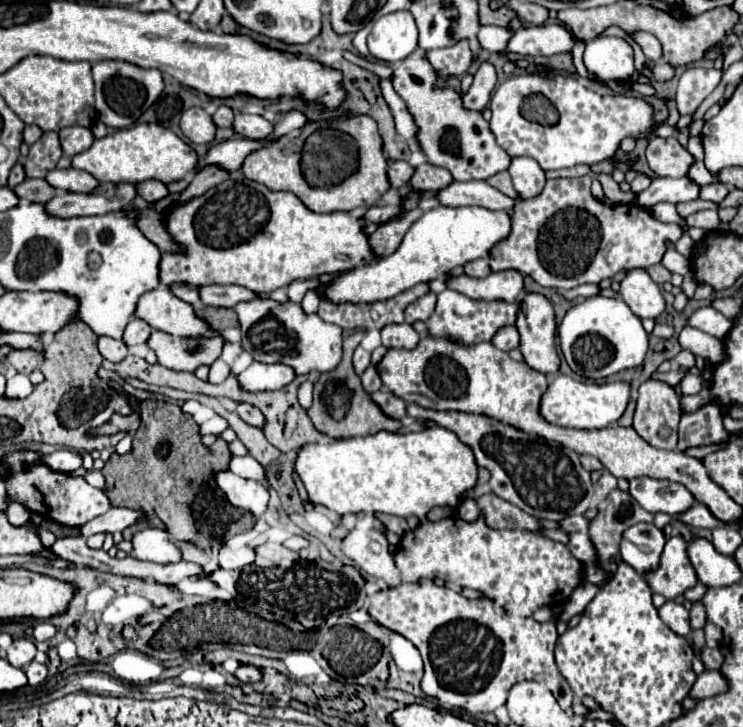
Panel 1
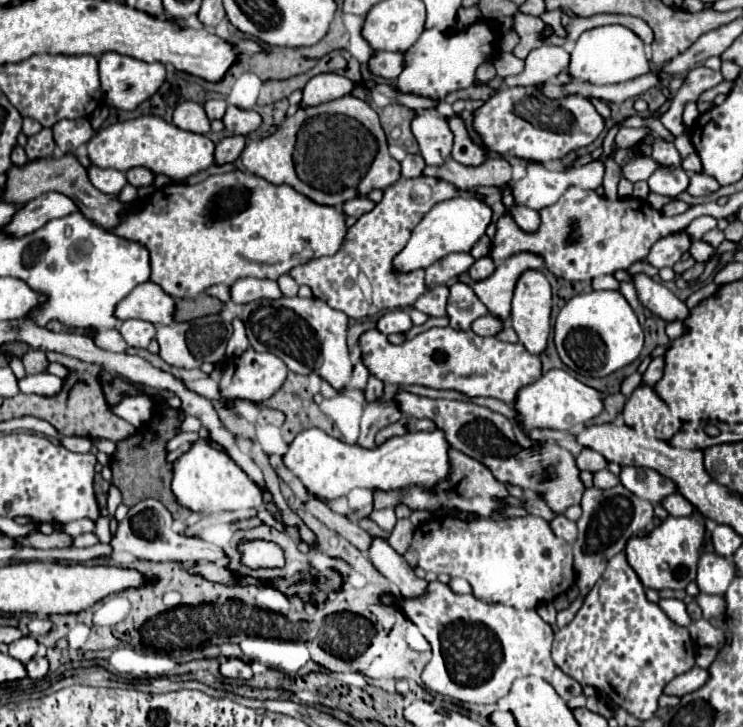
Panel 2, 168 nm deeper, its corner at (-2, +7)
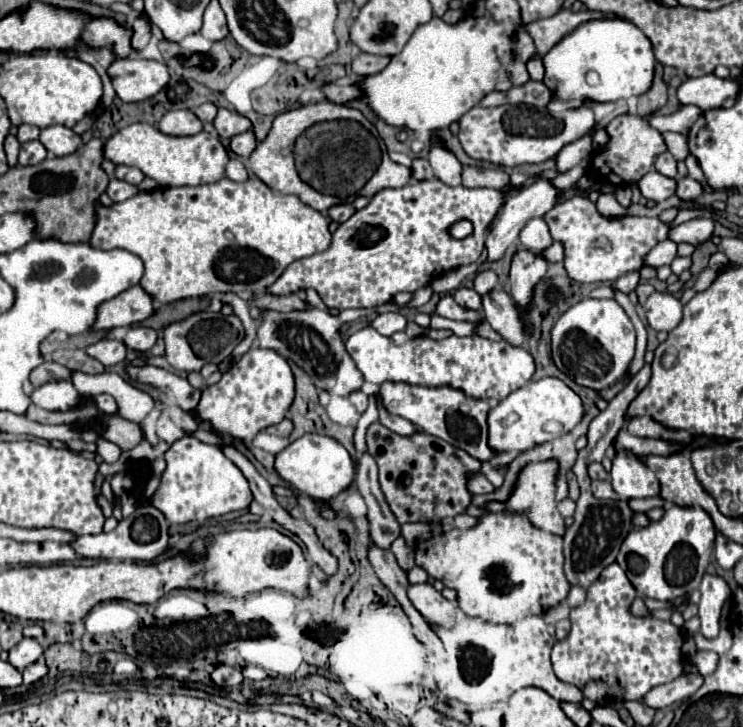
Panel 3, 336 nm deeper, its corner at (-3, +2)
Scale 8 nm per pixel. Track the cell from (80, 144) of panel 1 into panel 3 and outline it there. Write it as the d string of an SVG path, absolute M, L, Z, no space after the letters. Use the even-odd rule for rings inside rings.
M49 126L49 128L43 128L39 140L55 156L69 156L69 154L73 154L83 144L81 136L75 134L67 126Z

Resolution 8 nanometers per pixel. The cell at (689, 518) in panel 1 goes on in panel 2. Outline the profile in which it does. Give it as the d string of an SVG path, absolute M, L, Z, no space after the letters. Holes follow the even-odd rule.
M672 493L672 495L664 497L660 501L660 505L674 517L684 517L684 515L690 515L694 511L694 507L680 493Z

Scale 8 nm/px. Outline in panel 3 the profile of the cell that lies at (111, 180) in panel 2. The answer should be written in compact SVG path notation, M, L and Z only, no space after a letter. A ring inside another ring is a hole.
M111 178L109 186L107 186L107 194L113 202L123 202L123 200L135 196L137 192L139 192L137 186L133 186L129 182L123 182L123 180L117 180L117 178Z

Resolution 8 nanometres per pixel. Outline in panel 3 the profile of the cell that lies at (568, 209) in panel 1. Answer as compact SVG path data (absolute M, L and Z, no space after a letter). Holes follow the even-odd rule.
M573 196L545 214L545 222L555 242L563 244L565 252L565 270L575 282L615 282L619 276L639 270L643 266L643 256L661 240L667 240L669 230L693 220L693 218L711 218L709 208L699 210L679 210L673 222L661 222L659 218L639 218L639 216L621 216L607 218L601 216L595 204L585 196Z

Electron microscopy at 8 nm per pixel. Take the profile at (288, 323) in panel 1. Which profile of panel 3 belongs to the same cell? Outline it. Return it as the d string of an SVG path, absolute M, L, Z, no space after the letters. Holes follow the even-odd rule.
M430 286L423 287L414 292L413 300L406 305L398 306L389 302L377 308L346 309L331 314L329 310L319 308L307 308L307 310L293 310L293 312L275 312L275 310L263 310L261 324L257 328L257 340L261 348L275 350L283 358L295 362L303 372L309 374L313 384L319 390L327 390L337 396L347 396L353 390L359 390L363 384L363 376L359 374L359 368L355 366L353 358L347 354L345 344L341 340L339 328L357 318L365 318L373 313L399 312L403 307L417 308L427 303L433 291Z

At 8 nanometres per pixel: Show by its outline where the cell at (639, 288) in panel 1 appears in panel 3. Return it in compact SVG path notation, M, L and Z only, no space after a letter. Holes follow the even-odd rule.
M653 292L647 302L647 322L653 330L673 330L681 322L681 302L669 292Z

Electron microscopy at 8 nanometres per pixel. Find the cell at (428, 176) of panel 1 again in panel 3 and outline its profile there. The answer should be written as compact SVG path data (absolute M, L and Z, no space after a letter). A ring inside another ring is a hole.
M463 166L463 184L467 188L503 188L509 184L509 174L503 168L481 168L481 166Z

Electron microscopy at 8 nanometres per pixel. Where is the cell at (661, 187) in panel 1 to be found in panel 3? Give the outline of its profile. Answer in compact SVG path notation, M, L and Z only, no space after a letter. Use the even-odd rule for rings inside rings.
M657 170L647 172L637 184L641 188L641 194L647 200L655 200L655 202L671 198L675 194L675 190L677 190L677 180L675 178L667 178L663 174L659 174Z

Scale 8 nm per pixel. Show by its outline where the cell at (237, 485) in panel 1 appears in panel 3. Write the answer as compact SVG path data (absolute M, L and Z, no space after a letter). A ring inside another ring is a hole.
M183 436L165 452L165 460L167 460L167 470L161 476L161 484L151 498L151 504L155 508L159 508L171 524L187 524L193 520L205 522L207 518L213 518L213 516L223 516L229 512L245 510L253 502L253 494L249 490L245 476L217 446L205 444L205 442L197 440L195 436Z

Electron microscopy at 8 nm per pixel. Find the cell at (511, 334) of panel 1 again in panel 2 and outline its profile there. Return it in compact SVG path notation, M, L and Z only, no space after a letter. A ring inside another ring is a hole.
M494 315L478 317L478 319L472 323L472 331L474 331L476 335L496 335L502 327L504 327L504 323L498 321L498 317L494 317Z

